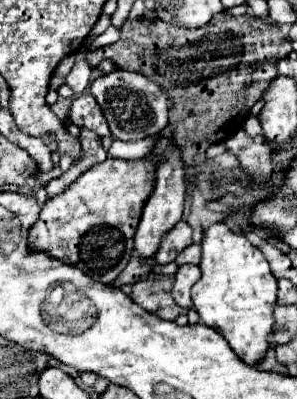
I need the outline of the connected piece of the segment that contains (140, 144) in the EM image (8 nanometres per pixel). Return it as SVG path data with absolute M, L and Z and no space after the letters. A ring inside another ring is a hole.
M155 136L146 137L143 141L133 141L133 143L115 141L107 153L109 153L109 157L119 157L119 159L141 159L153 151L155 143Z

